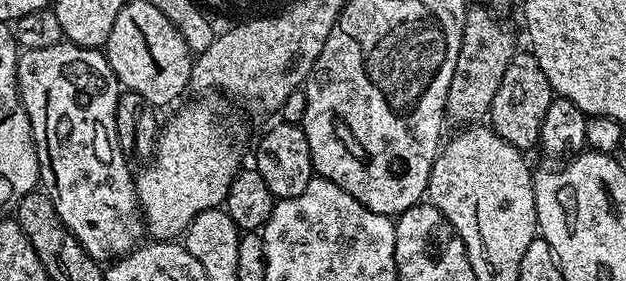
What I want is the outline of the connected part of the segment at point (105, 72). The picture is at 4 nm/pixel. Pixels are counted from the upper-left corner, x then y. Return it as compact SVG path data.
M62 41L58 45L50 45L46 49L24 51L16 61L16 87L20 91L22 105L30 117L30 129L32 130L32 136L36 142L36 152L38 153L42 190L45 195L50 197L54 209L58 209L58 217L62 217L66 229L70 229L70 233L74 233L74 237L82 245L82 249L86 249L86 253L90 253L90 257L96 260L97 263L104 265L109 261L115 261L127 255L129 251L133 250L141 242L142 212L140 210L140 202L136 199L134 175L131 170L128 172L130 163L124 154L124 150L120 147L118 133L116 132L116 105L122 88L116 79L116 74L110 69L107 54L95 47L79 47L67 41Z

